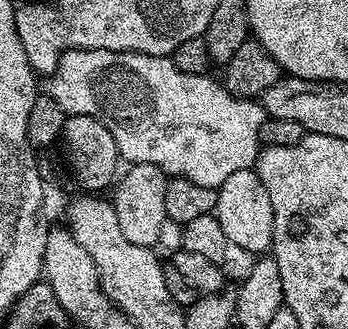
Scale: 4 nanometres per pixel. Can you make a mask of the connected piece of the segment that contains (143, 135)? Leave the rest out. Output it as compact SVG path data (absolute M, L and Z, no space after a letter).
M112 49L72 50L59 55L58 69L48 79L48 83L50 83L48 93L52 97L52 101L56 101L56 105L60 105L60 109L66 112L67 116L83 114L87 117L94 117L96 121L100 121L105 129L108 129L112 133L112 137L115 138L116 145L118 146L118 154L127 164L154 163L161 171L165 171L167 176L196 181L196 185L204 185L205 187L217 189L232 173L239 172L240 170L248 170L257 164L258 152L263 146L262 126L266 124L268 116L261 102L236 97L219 80L217 83L216 80L210 78L211 76L209 74L189 75L188 73L184 73L174 64L173 58L165 55L145 55L144 53L136 53L135 51L113 51Z

